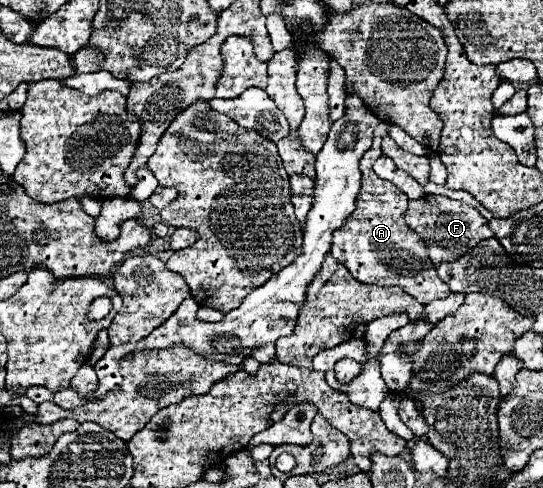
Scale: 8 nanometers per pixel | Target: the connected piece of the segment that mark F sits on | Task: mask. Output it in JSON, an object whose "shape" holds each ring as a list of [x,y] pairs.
{"shape":[[[424,195],[416,201],[410,201],[408,209],[404,213],[404,221],[410,225],[410,229],[414,229],[424,239],[430,261],[434,265],[440,265],[446,261],[456,261],[458,257],[468,253],[468,249],[472,249],[480,241],[494,237],[494,233],[488,227],[488,221],[474,207],[470,207],[462,201],[452,201],[442,195]]]}

